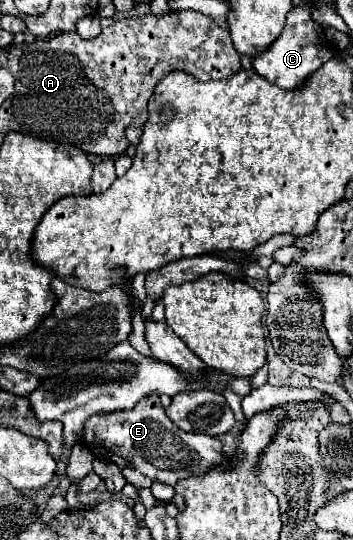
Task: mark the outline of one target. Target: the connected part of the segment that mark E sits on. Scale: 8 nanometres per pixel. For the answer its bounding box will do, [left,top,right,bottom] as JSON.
[83,394,231,486]

